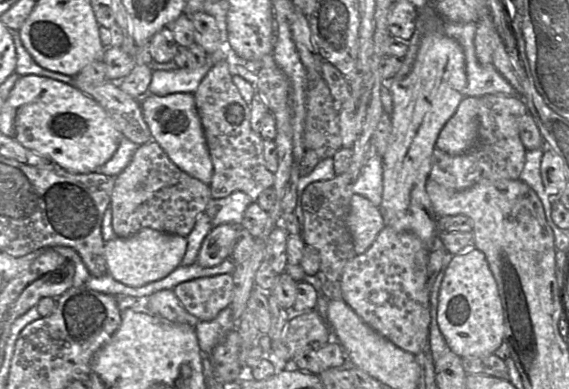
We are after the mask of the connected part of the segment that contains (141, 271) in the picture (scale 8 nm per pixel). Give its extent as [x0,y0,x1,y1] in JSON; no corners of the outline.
[105,228,187,287]

